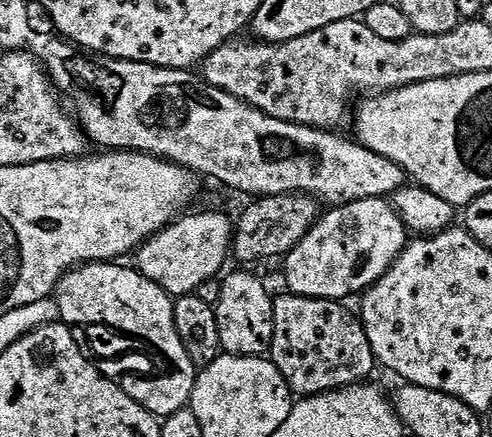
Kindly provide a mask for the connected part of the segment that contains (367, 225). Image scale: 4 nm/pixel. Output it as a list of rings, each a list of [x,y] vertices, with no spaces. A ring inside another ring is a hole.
[[[381,197],[366,198],[325,210],[295,249],[284,258],[287,292],[316,300],[332,300],[332,307],[340,307],[344,315],[352,311],[354,305],[348,298],[363,294],[369,285],[375,283],[385,264],[400,250],[403,232],[400,231],[400,224],[396,223],[396,214]],[[364,251],[370,255],[370,263],[365,264],[363,272],[360,255]]]

